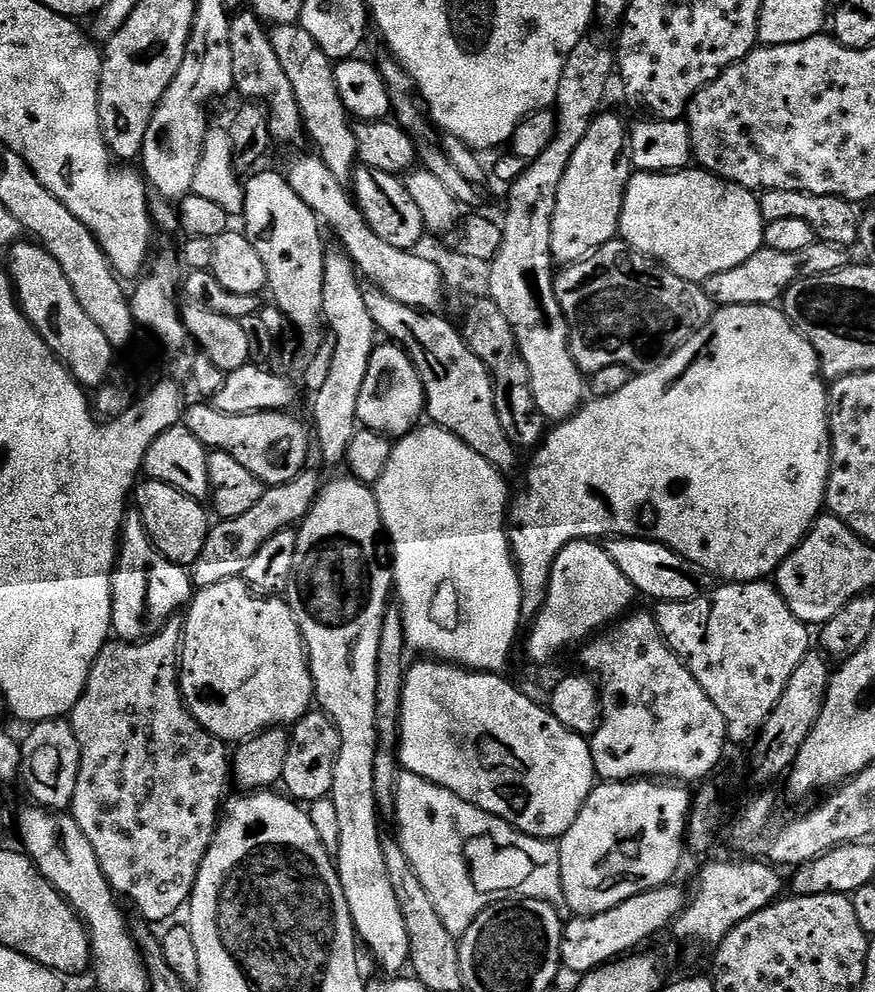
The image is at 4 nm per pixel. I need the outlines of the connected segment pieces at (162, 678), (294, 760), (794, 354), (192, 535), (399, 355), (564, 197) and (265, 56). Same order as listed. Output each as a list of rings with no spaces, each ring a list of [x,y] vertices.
[[[173,618],[154,636],[143,642],[109,642],[98,654],[96,664],[90,670],[84,693],[72,707],[70,723],[74,730],[74,738],[78,738],[80,747],[80,769],[78,782],[74,786],[74,798],[70,805],[70,814],[78,822],[82,834],[90,838],[90,846],[94,846],[94,854],[98,854],[98,862],[102,874],[117,897],[129,900],[143,919],[168,920],[176,911],[183,909],[191,901],[192,891],[198,878],[198,870],[210,850],[212,840],[216,837],[218,821],[222,816],[222,805],[225,803],[224,787],[230,784],[230,748],[225,741],[214,734],[204,731],[204,727],[192,716],[192,711],[184,703],[184,695],[180,692],[180,649],[184,638],[184,626],[179,619]]]
[[[319,710],[307,712],[297,724],[291,725],[290,754],[286,758],[286,770],[282,781],[283,787],[288,787],[287,795],[308,806],[316,800],[331,797],[334,786],[334,766],[338,766],[339,749],[338,726],[334,726],[334,722],[326,713]]]
[[[759,304],[758,306],[721,307],[709,320],[708,325],[699,328],[679,350],[667,356],[661,364],[656,364],[653,368],[633,375],[632,380],[626,387],[623,390],[618,390],[618,394],[589,399],[575,416],[571,416],[568,420],[559,421],[553,428],[556,429],[553,432],[551,429],[539,445],[538,451],[535,453],[537,456],[533,458],[532,465],[529,466],[528,473],[524,476],[524,489],[517,496],[515,493],[510,504],[510,511],[506,517],[508,542],[512,546],[512,558],[516,562],[516,569],[520,571],[520,589],[522,590],[520,618],[524,622],[535,620],[540,613],[540,605],[548,597],[548,579],[552,576],[552,564],[556,561],[556,555],[562,550],[562,546],[566,546],[575,540],[599,541],[601,538],[611,538],[613,536],[637,536],[643,540],[656,540],[659,544],[668,545],[680,556],[685,556],[687,560],[697,564],[709,577],[721,576],[719,579],[724,582],[760,582],[771,577],[776,569],[780,567],[780,563],[803,542],[805,536],[812,530],[812,523],[817,516],[821,515],[822,509],[825,507],[824,495],[828,489],[828,475],[832,469],[832,435],[828,429],[828,388],[826,387],[825,377],[820,371],[820,358],[816,355],[814,346],[788,321],[788,317],[776,306]]]
[[[144,478],[134,489],[134,508],[146,526],[148,539],[167,560],[191,566],[198,554],[202,554],[202,546],[206,546],[210,527],[210,512],[201,501],[182,494],[182,490],[166,482]]]
[[[377,343],[370,358],[370,370],[366,370],[366,382],[362,382],[362,394],[358,394],[357,421],[383,436],[403,438],[421,423],[425,412],[424,387],[412,359],[398,344]]]
[[[607,110],[593,116],[586,138],[578,142],[570,166],[558,186],[558,202],[550,230],[550,250],[557,265],[576,264],[606,242],[617,239],[620,211],[628,185],[630,161],[626,151],[626,124]]]
[[[240,10],[232,16],[230,22],[230,54],[234,61],[234,88],[244,98],[264,105],[268,113],[268,133],[273,141],[280,144],[296,144],[305,139],[302,114],[298,110],[298,98],[294,98],[294,86],[274,54],[274,46],[269,29],[264,21],[257,18],[251,10]]]

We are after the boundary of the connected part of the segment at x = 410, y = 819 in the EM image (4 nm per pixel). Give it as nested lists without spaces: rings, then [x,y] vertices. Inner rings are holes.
[[[401,771],[400,780],[396,783],[396,810],[394,818],[398,820],[398,839],[404,853],[410,858],[415,872],[422,880],[422,886],[434,898],[442,922],[448,924],[453,936],[459,938],[464,931],[482,914],[489,904],[503,902],[509,898],[538,898],[551,904],[564,904],[564,891],[560,877],[560,846],[550,840],[539,840],[519,832],[518,829],[498,819],[494,814],[458,798],[449,788],[432,784],[426,778],[416,776],[413,772]],[[472,840],[480,840],[480,888],[472,877],[472,868],[468,865],[468,847]]]

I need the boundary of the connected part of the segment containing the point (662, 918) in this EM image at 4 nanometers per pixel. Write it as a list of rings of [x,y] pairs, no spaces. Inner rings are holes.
[[[675,883],[665,884],[662,888],[655,888],[649,892],[638,894],[609,912],[597,916],[582,916],[569,919],[564,925],[562,950],[560,959],[563,967],[575,974],[595,972],[605,964],[611,964],[617,958],[631,953],[643,940],[656,936],[660,931],[667,929],[676,917],[684,910],[686,895]]]

